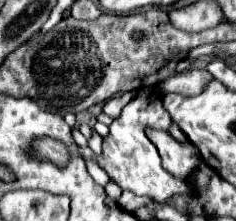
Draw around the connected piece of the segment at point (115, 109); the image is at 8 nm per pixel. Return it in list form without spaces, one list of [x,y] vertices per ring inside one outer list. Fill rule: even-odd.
[[[125,92],[125,94],[113,96],[111,100],[107,100],[107,102],[103,104],[103,114],[111,116],[111,118],[117,118],[117,116],[121,114],[123,106],[125,106],[127,102],[131,102],[135,96],[137,96],[137,92]]]

